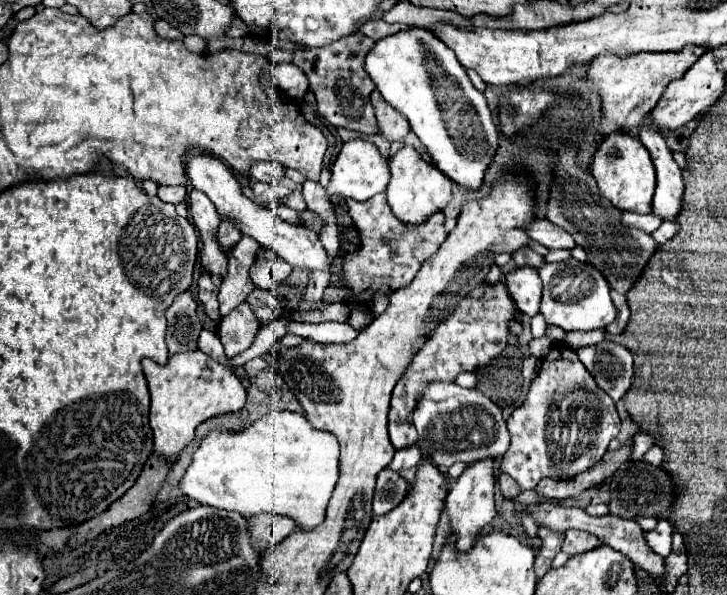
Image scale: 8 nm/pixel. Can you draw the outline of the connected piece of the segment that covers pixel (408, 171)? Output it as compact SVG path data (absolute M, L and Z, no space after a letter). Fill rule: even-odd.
M404 147L390 157L390 173L392 173L392 179L386 189L388 203L394 215L404 223L422 223L432 213L442 211L448 205L450 187L452 187L450 179L440 169L434 169L434 165L424 161L414 147Z

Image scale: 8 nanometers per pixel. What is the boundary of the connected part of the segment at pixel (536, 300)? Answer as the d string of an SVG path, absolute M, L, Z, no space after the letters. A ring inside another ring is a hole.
M516 267L506 275L506 289L522 313L526 313L528 317L534 317L538 313L542 295L542 281L538 277L538 269Z

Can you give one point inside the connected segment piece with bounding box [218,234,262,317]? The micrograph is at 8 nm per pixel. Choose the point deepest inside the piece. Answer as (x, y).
(236, 286)

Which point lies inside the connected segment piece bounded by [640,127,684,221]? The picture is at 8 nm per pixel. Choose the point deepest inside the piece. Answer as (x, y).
(669, 186)

